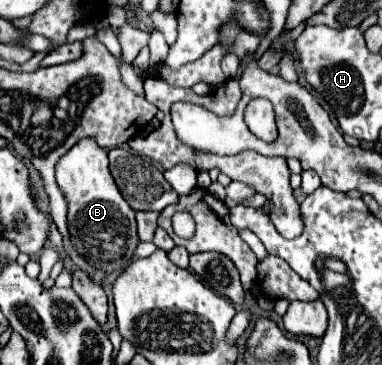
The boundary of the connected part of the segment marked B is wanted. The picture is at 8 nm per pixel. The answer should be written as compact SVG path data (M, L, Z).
M92 139L76 143L56 165L56 183L68 201L68 233L76 253L104 273L122 271L140 243L132 207L120 195L108 169L108 151Z

